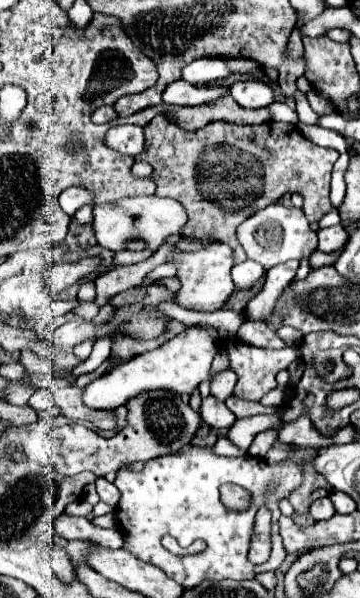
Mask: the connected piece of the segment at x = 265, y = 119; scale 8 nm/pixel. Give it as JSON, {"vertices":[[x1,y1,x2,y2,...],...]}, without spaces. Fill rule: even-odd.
{"vertices":[[229,95,219,99,219,119,231,121,237,125,257,125,257,123,269,123,271,113,267,107,263,109,243,109,239,107]]}

